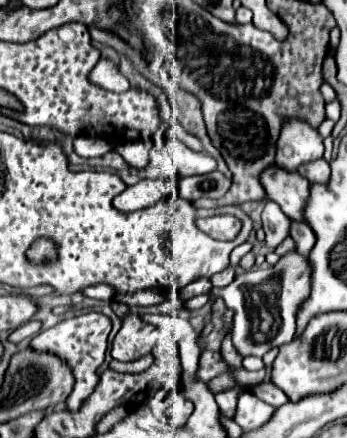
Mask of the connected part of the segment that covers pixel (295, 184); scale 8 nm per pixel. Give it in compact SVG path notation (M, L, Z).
M272 166L260 176L262 186L272 202L276 202L282 212L296 222L304 222L304 206L308 204L310 182L298 172L286 172Z

